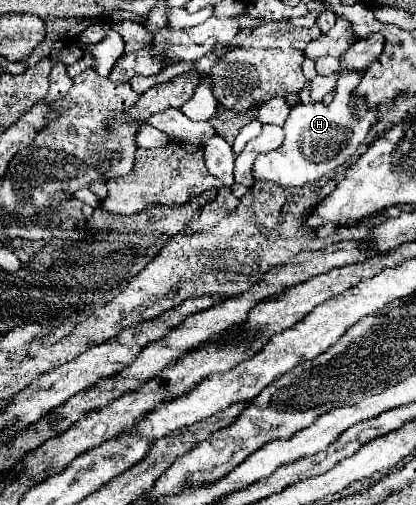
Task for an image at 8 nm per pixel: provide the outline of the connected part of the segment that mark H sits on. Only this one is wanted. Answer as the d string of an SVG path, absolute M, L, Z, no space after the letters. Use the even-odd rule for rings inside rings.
M344 74L336 88L334 100L330 104L324 102L300 102L292 106L286 122L284 122L284 144L278 150L272 150L264 156L258 156L254 164L254 180L270 180L282 186L304 186L318 182L324 174L338 170L364 142L372 126L378 122L378 110L370 108L364 116L358 116L352 110L352 104L362 106L364 98L354 94L356 90L356 74Z

